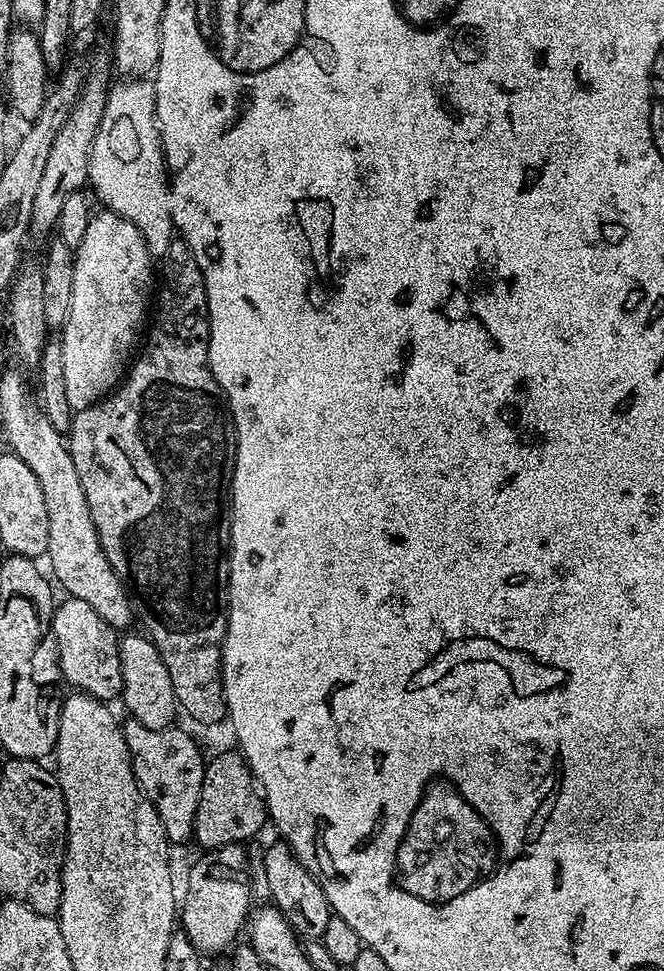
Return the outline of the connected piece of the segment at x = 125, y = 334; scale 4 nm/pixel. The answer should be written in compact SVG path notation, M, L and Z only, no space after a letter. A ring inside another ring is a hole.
M107 210L97 211L93 215L90 226L86 226L82 242L74 249L72 265L76 293L74 298L70 298L70 314L64 319L62 329L66 362L66 402L73 413L97 404L123 381L150 316L150 301L154 296L152 264L154 258L148 253L144 236L138 226L134 226L134 222L122 218L117 212Z

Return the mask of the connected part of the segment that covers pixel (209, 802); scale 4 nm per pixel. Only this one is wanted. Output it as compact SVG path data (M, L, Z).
M239 751L220 752L216 757L209 759L204 766L202 778L202 794L198 798L198 814L194 818L192 835L195 843L201 844L201 849L221 848L227 844L244 844L251 836L256 836L266 828L266 805L254 783L252 771Z

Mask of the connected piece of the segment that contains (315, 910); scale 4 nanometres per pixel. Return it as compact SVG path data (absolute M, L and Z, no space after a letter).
M277 842L265 850L264 880L268 883L269 894L272 895L271 903L283 914L286 923L298 937L323 937L326 922L330 922L333 910L328 905L328 899L319 879L313 876L306 866L302 866L302 862L292 853L289 844Z

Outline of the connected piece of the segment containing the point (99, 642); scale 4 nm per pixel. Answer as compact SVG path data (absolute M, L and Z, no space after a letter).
M68 596L55 605L50 625L50 640L54 645L64 684L75 691L85 692L95 700L112 702L122 690L122 662L120 661L120 636L87 602Z

